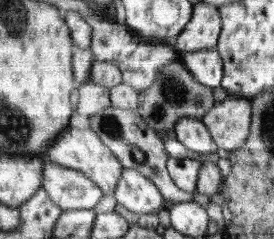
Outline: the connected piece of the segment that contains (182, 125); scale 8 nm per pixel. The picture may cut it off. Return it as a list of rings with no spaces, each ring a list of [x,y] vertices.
[[[184,117],[176,123],[174,131],[178,141],[187,149],[202,154],[218,151],[218,144],[202,119]]]

